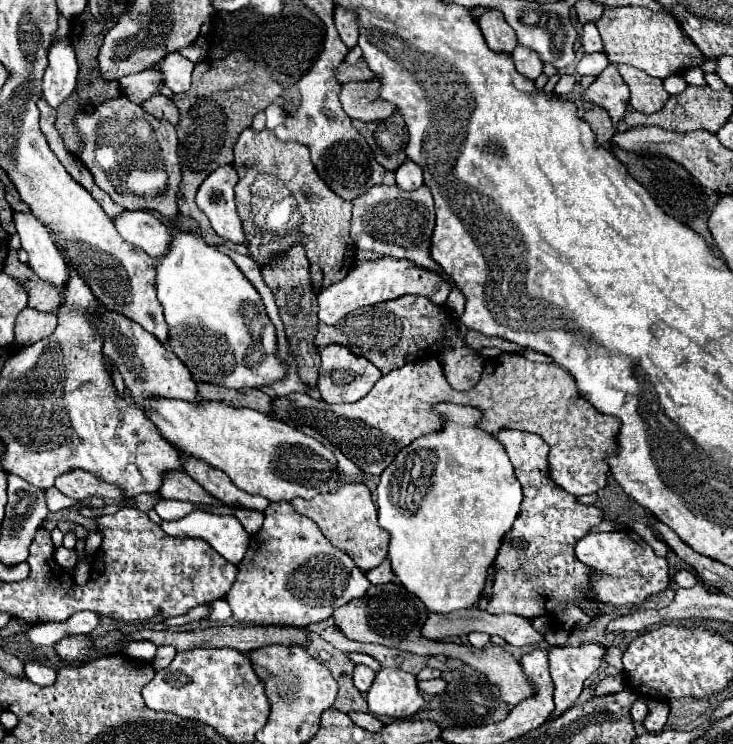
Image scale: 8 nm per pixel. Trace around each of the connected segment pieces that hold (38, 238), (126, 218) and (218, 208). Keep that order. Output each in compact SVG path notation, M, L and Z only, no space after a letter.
M15 211L13 223L21 237L21 247L29 253L29 267L45 281L55 285L57 289L65 287L67 281L67 265L57 251L51 233L47 227L29 211Z
M125 211L113 223L125 241L141 247L147 255L157 259L167 253L171 243L169 227L149 211Z
M223 165L215 169L197 191L197 205L209 217L211 227L221 237L243 243L243 225L235 209L233 187L237 185L237 171L233 165Z

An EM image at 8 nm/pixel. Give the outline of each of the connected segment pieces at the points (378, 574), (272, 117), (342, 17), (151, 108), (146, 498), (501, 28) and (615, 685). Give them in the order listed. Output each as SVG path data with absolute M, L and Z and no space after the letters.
M385 559L381 565L377 565L375 569L367 571L365 577L369 579L371 585L383 585L383 583L389 583L395 575L393 575L393 571L391 571L391 563Z
M269 105L269 107L265 109L265 113L267 113L267 129L275 129L275 127L281 125L281 123L285 121L285 117L287 117L287 113L283 111L283 107L279 107L279 105Z
M337 5L335 9L335 27L343 39L343 43L351 49L355 47L355 41L359 37L359 29L357 29L357 15L353 11L343 9L341 5Z
M161 93L151 97L151 101L143 103L142 108L143 111L155 115L157 119L163 119L163 121L173 123L173 125L177 125L179 119L181 119L181 117L179 117L179 109L175 107L175 103Z
M142 493L141 495L136 495L132 497L134 500L134 506L141 511L148 512L154 509L154 506L158 503L160 496L155 494Z
M497 9L485 11L479 17L479 29L487 41L487 45L495 51L495 53L511 53L517 47L517 35L515 31L507 25L507 21L503 19L503 13Z
M607 677L603 679L597 689L595 689L595 695L609 695L609 693L617 693L617 691L623 691L627 685L623 681L623 677Z

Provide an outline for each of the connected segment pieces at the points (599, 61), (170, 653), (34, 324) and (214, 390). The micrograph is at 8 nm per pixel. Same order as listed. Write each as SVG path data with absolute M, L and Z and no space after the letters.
M593 53L593 55L583 55L583 59L577 63L577 67L575 67L575 73L577 75L593 75L593 77L597 77L597 75L601 75L601 71L605 69L609 65L609 61L607 61L607 55L603 55L603 53Z
M169 645L159 647L159 649L157 649L157 653L155 653L155 657L153 657L153 661L151 661L153 669L155 669L155 671L165 669L165 667L173 661L173 657L175 657L175 655L177 655L177 651L175 651L173 647L169 647Z
M25 307L15 323L15 349L33 345L35 341L49 337L55 331L55 327L57 327L55 313L43 313Z
M209 385L209 389L199 389L199 397L203 401L223 401L231 407L249 407L249 409L255 409L259 413L273 415L273 401L261 389L233 391L233 389Z

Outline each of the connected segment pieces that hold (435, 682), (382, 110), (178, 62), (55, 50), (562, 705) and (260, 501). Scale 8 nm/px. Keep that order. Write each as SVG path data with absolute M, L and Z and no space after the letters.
M431 679L431 681L419 681L419 683L417 683L417 687L419 687L419 691L423 691L423 693L439 695L439 693L443 693L443 691L445 691L447 683L445 683L443 679Z
M349 81L341 89L341 105L351 119L383 121L391 117L397 107L379 97L379 81Z
M169 53L161 63L167 87L173 93L185 93L191 85L191 71L193 71L193 63L189 63L189 59L185 59L183 55Z
M69 39L55 43L49 49L49 65L43 75L43 99L51 107L59 107L75 89L77 61Z
M599 645L549 647L551 677L555 683L555 709L549 721L557 719L575 705L579 693L583 691L585 679L589 679L599 669L601 657L603 647Z
M179 453L179 457L183 459L183 471L187 475L191 475L191 479L201 483L201 487L211 497L219 499L223 505L233 507L233 509L243 507L243 509L253 509L253 511L265 511L267 509L269 501L265 497L249 495L243 489L235 487L223 471L219 471L219 469L191 457L191 455L185 455L185 453Z

